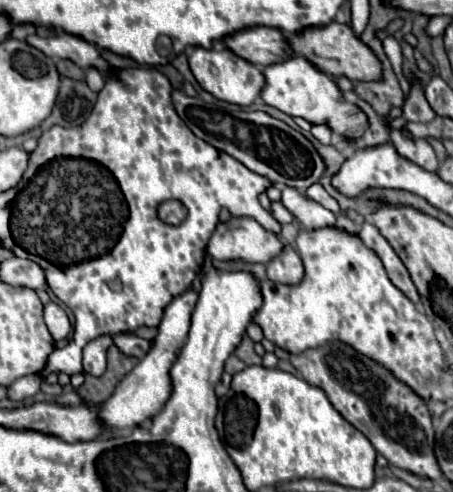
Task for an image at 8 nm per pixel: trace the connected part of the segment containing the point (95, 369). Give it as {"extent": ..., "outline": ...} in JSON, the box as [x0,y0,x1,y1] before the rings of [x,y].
{"extent":[84,334,112,376],"outline":[[[102,334],[84,346],[84,372],[92,376],[102,376],[106,372],[106,350],[112,338],[110,334]]]}

